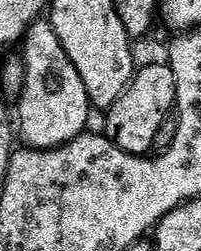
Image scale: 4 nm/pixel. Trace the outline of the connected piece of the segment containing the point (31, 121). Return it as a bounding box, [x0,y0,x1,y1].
[19,20,89,150]

